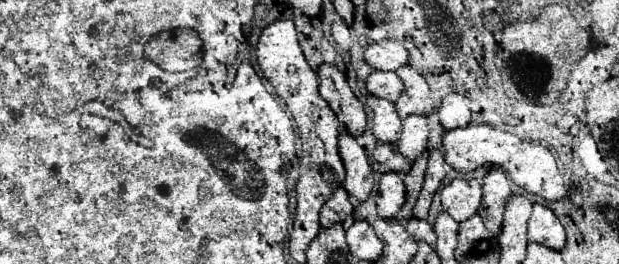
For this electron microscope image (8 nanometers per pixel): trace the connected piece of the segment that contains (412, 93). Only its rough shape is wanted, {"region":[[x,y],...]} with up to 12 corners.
{"region":[[410,65],[396,69],[404,91],[396,99],[400,119],[432,113],[430,89]]}

